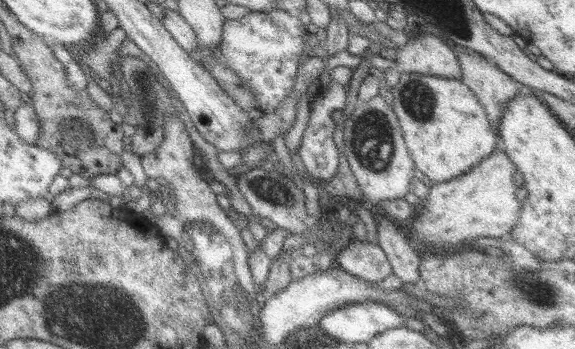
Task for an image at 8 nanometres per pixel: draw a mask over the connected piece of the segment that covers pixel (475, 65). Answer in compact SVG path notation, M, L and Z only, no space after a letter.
M453 46L452 51L455 52L459 63L460 80L483 108L497 140L497 129L504 105L508 100L513 100L521 94L519 88L525 87L519 86L488 58L477 52L465 52L459 46Z

